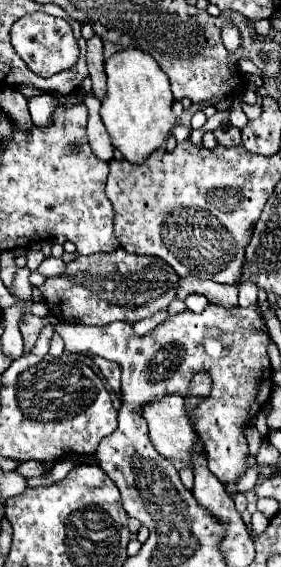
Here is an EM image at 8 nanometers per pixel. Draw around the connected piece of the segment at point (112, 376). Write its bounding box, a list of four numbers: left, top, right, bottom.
[89,356,121,396]

